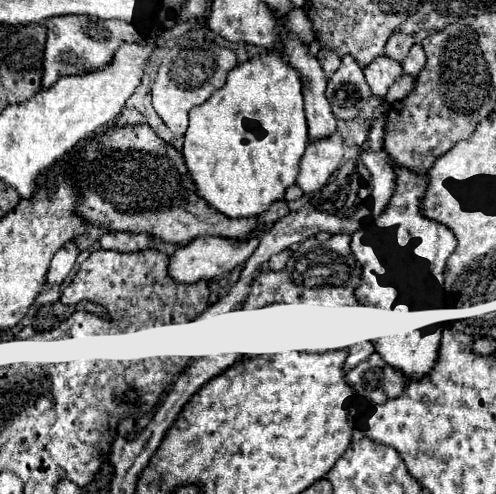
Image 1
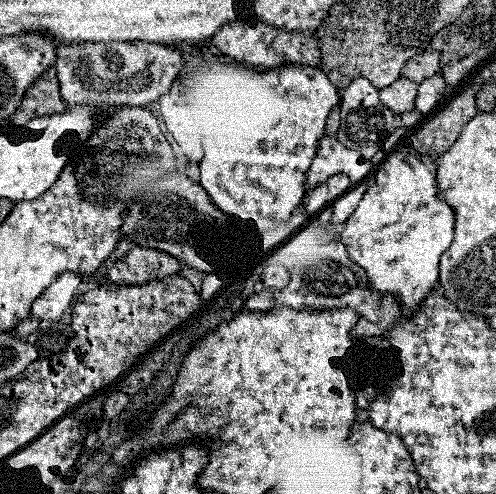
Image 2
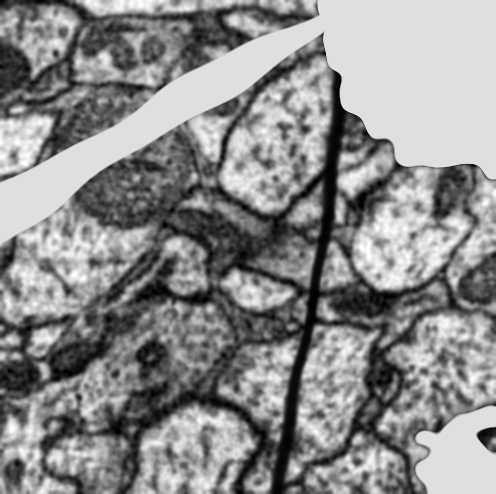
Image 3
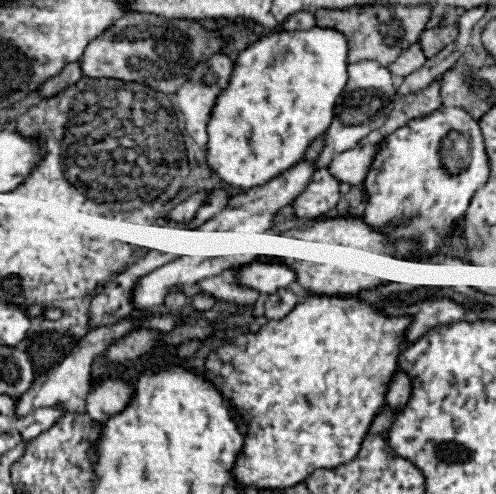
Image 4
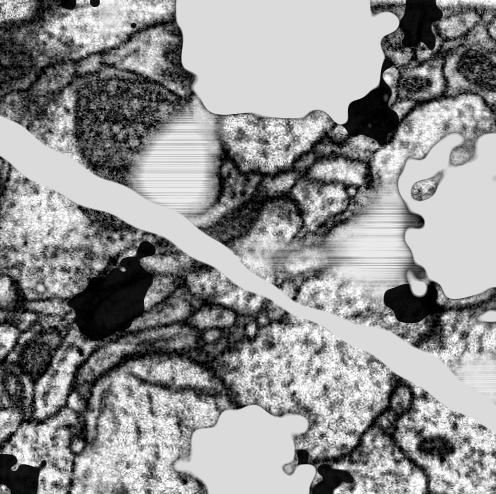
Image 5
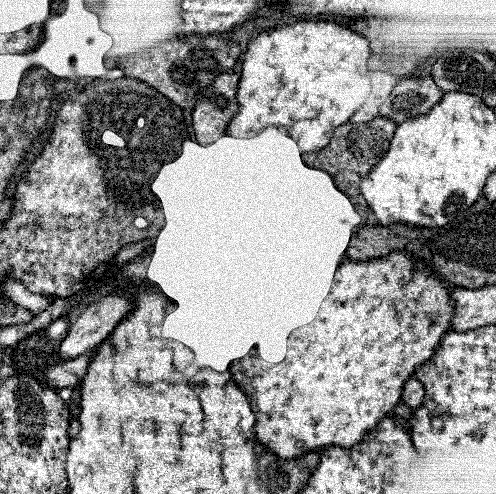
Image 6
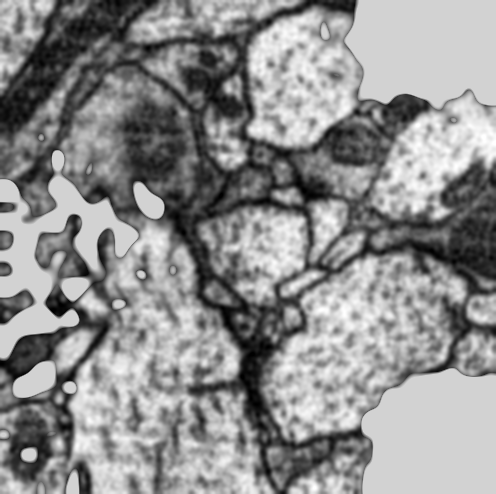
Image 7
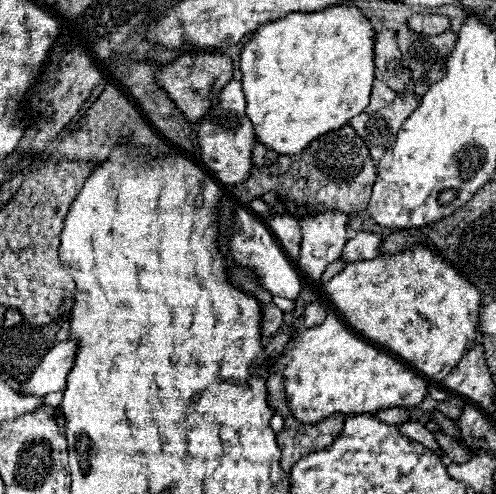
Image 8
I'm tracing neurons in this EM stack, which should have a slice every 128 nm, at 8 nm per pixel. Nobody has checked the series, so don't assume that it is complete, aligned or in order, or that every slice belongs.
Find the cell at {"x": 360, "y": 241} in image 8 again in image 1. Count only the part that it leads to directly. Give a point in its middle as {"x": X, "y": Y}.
{"x": 208, "y": 258}

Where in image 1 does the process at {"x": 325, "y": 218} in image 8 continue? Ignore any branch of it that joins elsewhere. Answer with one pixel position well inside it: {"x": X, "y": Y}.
{"x": 320, "y": 162}

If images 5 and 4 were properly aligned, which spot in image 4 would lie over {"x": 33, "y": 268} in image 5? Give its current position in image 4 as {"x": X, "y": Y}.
{"x": 38, "y": 260}

